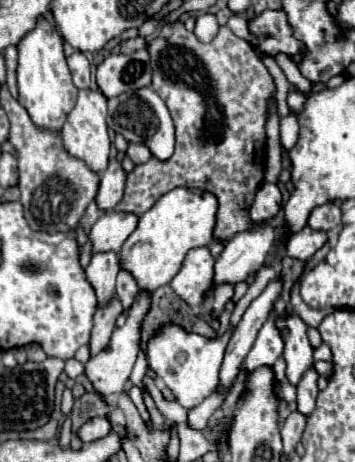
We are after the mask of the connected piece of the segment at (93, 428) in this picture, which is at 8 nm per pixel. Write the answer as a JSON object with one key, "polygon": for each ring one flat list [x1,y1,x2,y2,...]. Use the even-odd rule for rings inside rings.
{"polygon":[[95,417,91,421,87,421,85,425,81,425,81,429,77,431,77,437,83,441,83,443,91,443,95,439,101,439,105,435,109,435,111,431,111,425,105,417]]}

